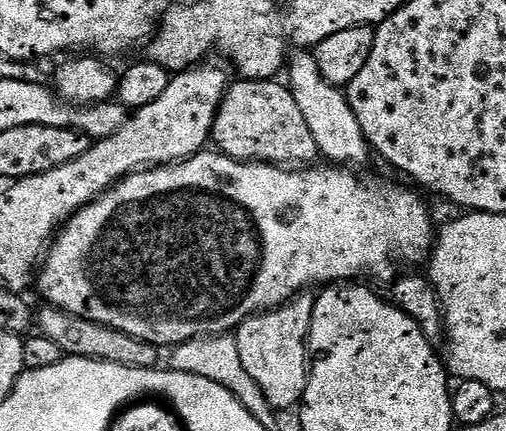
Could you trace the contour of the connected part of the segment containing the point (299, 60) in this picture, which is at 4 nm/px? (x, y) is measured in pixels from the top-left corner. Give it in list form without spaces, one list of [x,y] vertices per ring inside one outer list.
[[[298,49],[288,59],[288,86],[292,97],[296,97],[296,105],[300,105],[300,113],[304,113],[304,121],[308,129],[312,129],[312,137],[318,146],[319,156],[334,165],[354,165],[350,163],[366,163],[372,159],[372,148],[366,142],[360,129],[360,121],[356,121],[356,113],[352,113],[343,88],[333,87],[320,73],[320,65],[316,65],[316,57],[306,49]]]

